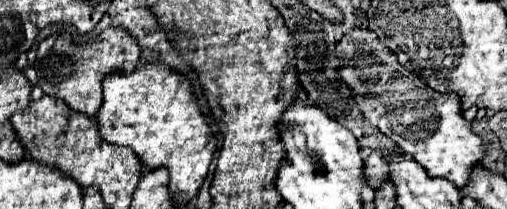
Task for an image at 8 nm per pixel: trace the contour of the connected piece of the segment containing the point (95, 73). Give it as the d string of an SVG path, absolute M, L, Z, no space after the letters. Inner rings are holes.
M108 28L96 40L74 44L68 34L62 38L48 36L38 46L38 56L34 62L34 70L38 74L38 86L44 94L64 100L72 110L82 112L88 118L94 118L102 106L102 80L108 74L130 74L136 70L140 58L140 48L136 40L122 28ZM58 50L62 50L62 58L58 58ZM46 62L54 62L50 70L42 70Z

